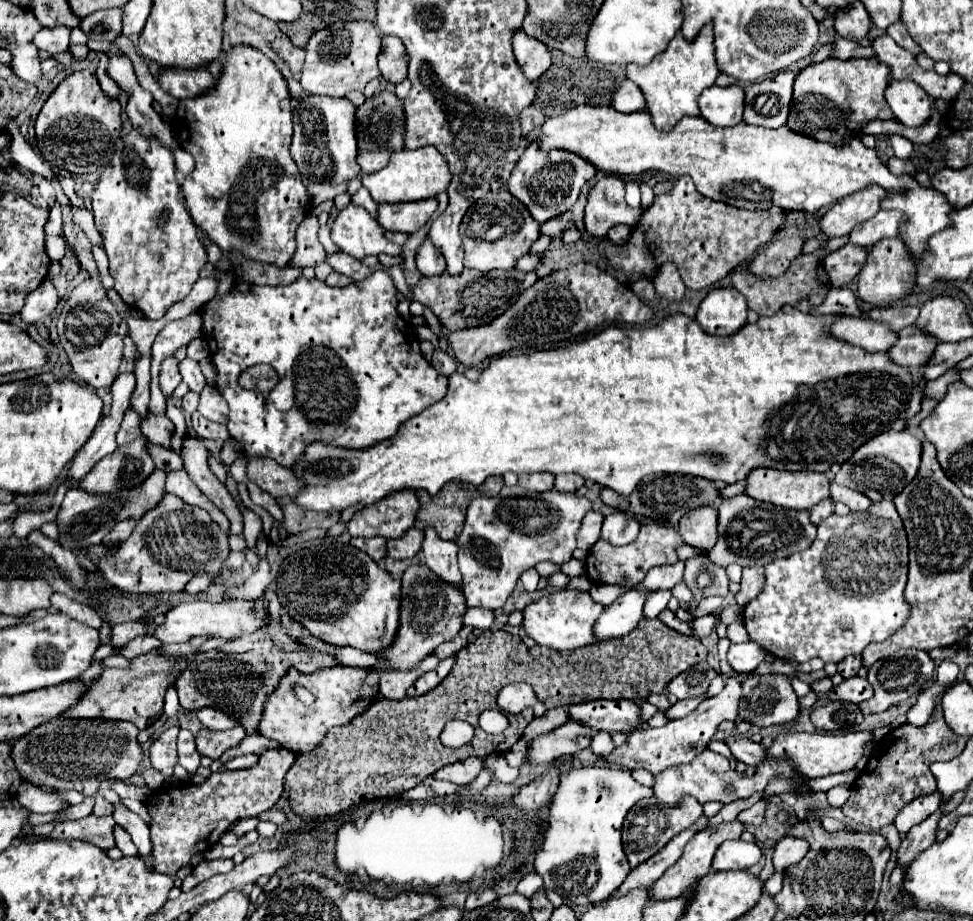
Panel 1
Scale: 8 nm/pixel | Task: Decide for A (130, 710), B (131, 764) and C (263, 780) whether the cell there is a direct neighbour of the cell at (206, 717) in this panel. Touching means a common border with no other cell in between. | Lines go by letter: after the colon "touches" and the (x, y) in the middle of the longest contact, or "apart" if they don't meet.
A: apart
B: apart
C: apart

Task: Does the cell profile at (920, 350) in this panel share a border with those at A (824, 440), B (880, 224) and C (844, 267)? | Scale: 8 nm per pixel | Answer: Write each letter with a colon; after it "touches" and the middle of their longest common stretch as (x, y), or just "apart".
A: touches (903, 368)
B: apart
C: apart

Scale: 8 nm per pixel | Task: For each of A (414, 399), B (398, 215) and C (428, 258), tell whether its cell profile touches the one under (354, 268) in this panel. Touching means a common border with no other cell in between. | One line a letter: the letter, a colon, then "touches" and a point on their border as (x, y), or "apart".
A: touches (363, 278)
B: apart
C: apart

